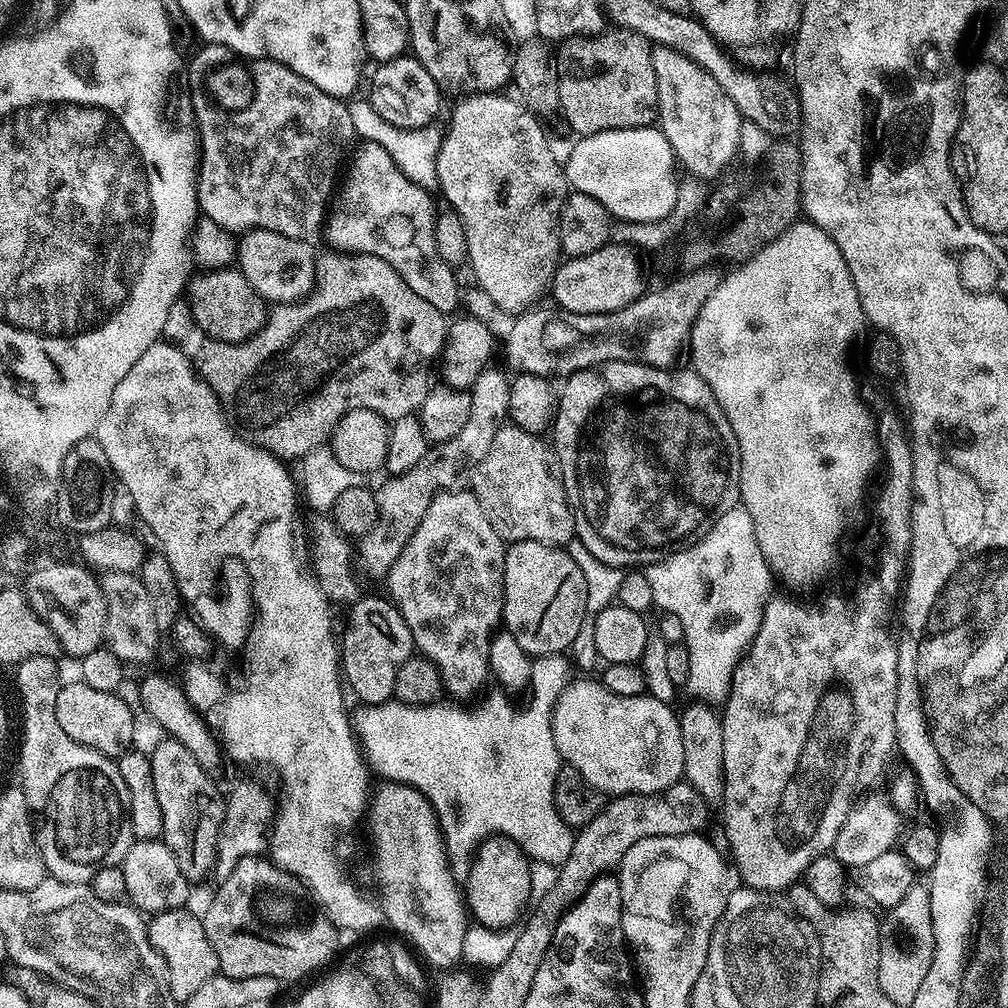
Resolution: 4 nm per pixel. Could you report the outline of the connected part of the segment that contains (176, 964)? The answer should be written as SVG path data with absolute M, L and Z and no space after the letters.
M187 907L175 908L169 912L157 912L147 921L148 937L162 954L166 962L166 970L170 974L170 993L177 1002L183 1002L195 994L206 981L220 972L218 954L214 954L214 946L210 946L210 938L206 938L204 921L199 915L188 912Z

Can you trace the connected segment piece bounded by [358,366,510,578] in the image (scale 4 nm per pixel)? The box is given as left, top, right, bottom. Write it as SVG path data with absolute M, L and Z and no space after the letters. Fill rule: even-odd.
M489 367L484 372L478 374L477 380L470 387L472 401L470 402L470 418L466 418L466 426L441 444L432 444L428 452L418 462L418 466L413 466L411 470L406 470L397 476L388 476L385 484L378 488L376 492L376 521L374 526L366 535L359 537L360 552L358 548L358 568L368 576L387 577L388 571L396 567L398 554L410 540L410 534L418 528L418 522L422 522L422 514L430 506L430 502L442 492L451 492L469 483L470 477L476 471L477 466L486 458L490 450L490 442L494 442L494 434L502 426L502 421L508 416L510 406L510 380L498 372L495 367Z

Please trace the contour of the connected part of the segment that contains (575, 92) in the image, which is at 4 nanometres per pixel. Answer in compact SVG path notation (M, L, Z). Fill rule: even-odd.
M613 27L599 35L579 35L559 45L554 56L555 74L560 95L559 111L576 131L577 137L598 134L615 128L647 128L658 120L658 82L654 78L653 45L642 34Z

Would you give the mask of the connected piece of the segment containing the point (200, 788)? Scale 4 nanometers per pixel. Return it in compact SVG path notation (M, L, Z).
M171 738L151 749L154 794L158 794L158 806L164 815L163 841L178 861L178 870L189 882L204 880L215 869L218 834L224 817L225 797L220 796L209 773L200 765L198 758L182 746L182 742Z

